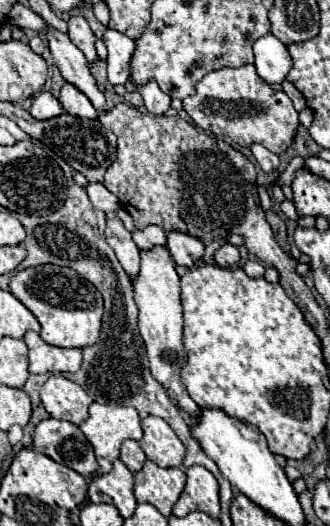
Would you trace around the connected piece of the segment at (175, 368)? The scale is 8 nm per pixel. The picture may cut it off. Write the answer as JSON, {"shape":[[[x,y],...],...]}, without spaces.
{"shape":[[[153,246],[149,250],[141,250],[141,268],[137,278],[133,280],[135,302],[139,306],[139,332],[147,348],[151,374],[163,384],[167,394],[179,402],[181,408],[189,412],[189,416],[197,414],[199,406],[187,394],[181,382],[181,366],[185,364],[185,348],[183,348],[183,306],[181,306],[181,284],[179,274],[175,270],[175,262],[165,246]]]}

